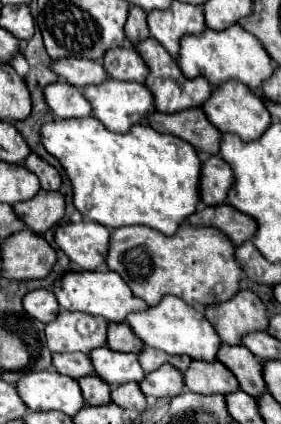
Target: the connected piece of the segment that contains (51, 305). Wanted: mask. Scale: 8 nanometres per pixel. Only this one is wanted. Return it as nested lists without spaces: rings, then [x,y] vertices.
[[[36,289],[36,291],[30,291],[26,297],[24,297],[24,309],[36,317],[38,321],[42,323],[50,323],[58,317],[58,311],[60,311],[60,305],[54,297],[52,291],[46,291],[46,289]]]

